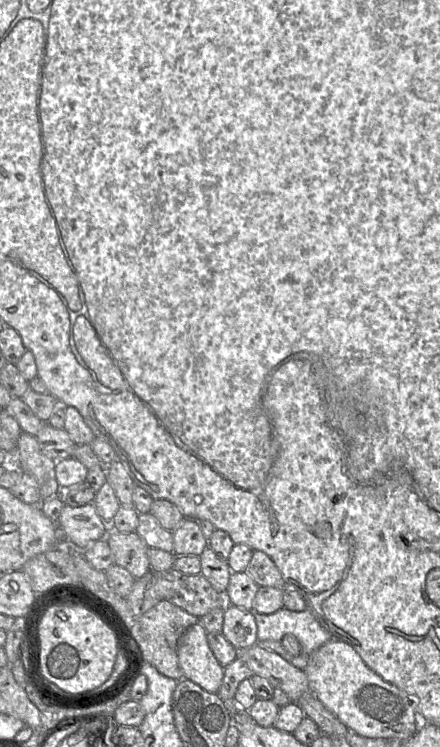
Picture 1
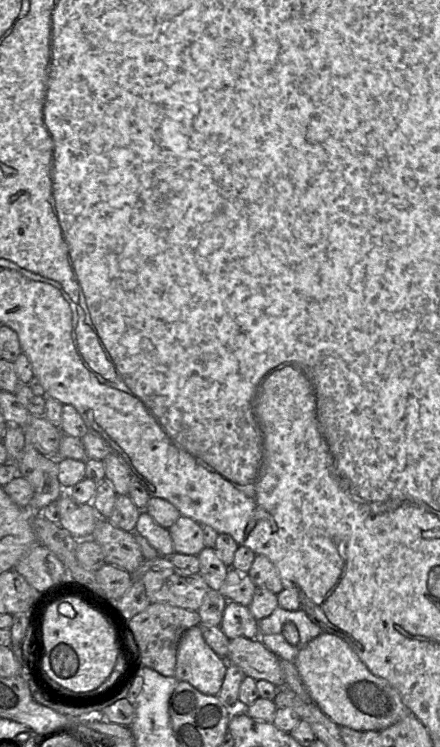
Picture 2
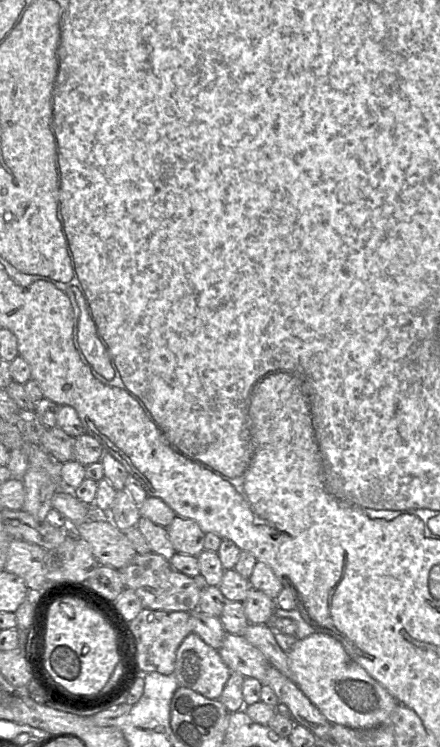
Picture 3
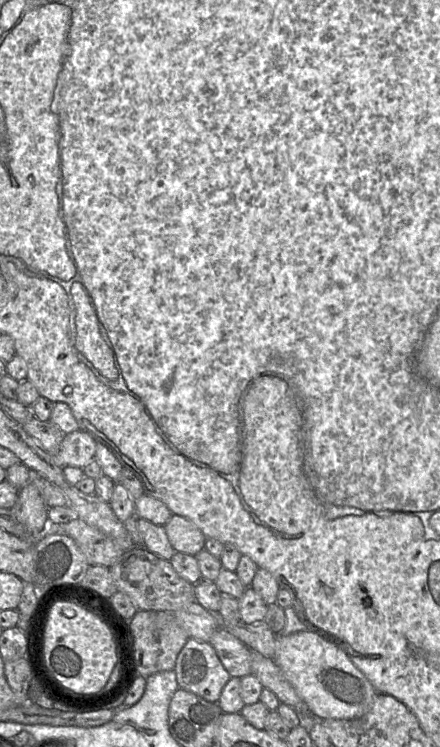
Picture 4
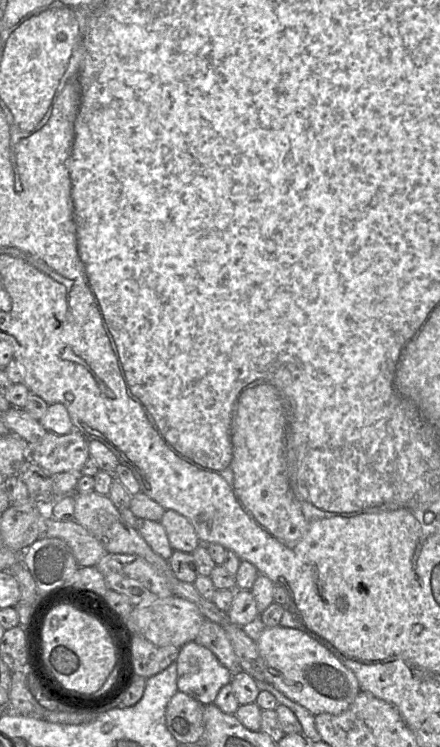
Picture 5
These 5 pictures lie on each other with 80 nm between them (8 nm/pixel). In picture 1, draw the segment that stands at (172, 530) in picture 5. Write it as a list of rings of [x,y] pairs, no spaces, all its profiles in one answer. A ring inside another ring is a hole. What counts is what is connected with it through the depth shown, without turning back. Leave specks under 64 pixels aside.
[[[185,518],[172,531],[173,552],[178,556],[200,556],[208,547],[208,540],[202,534],[196,520]]]

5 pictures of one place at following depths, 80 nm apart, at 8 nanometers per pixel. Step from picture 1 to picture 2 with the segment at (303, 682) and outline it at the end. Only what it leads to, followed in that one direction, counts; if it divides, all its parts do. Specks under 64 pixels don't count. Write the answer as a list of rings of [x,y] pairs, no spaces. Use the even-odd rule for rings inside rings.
[[[237,637],[230,640],[227,662],[238,666],[256,681],[267,680],[277,688],[285,686],[279,657],[259,639]]]

